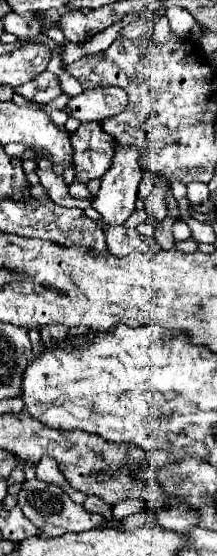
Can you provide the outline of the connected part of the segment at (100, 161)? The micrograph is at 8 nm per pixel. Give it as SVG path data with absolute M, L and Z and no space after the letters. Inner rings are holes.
M85 122L73 132L73 166L79 182L101 178L109 170L115 142L113 136L103 130L101 122Z

